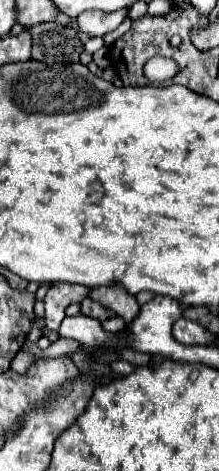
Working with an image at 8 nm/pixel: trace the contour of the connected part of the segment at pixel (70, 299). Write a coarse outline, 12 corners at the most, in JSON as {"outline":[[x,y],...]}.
{"outline":[[57,281],[45,295],[45,325],[57,329],[71,303],[91,289]]}

